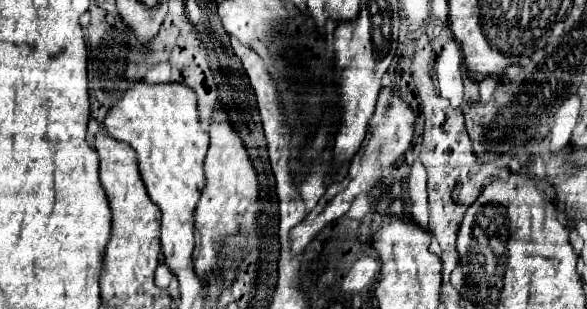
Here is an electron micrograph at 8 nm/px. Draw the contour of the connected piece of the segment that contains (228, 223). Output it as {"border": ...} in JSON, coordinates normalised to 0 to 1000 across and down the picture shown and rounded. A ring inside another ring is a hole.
{"border":[[[385,366],[361,372],[358,385],[358,469],[348,521],[351,605],[334,670],[334,806],[330,806],[330,858],[337,890],[351,890],[368,858],[368,799],[375,773],[405,748],[405,709],[422,676],[422,663],[440,644],[440,573],[436,547],[426,521],[426,502],[416,476],[416,456],[399,424]]]}

